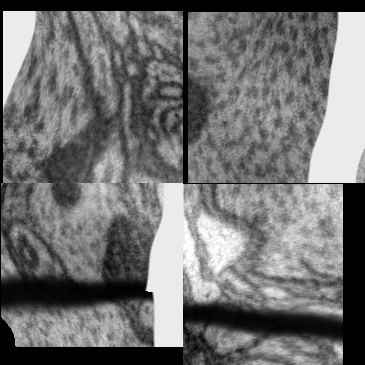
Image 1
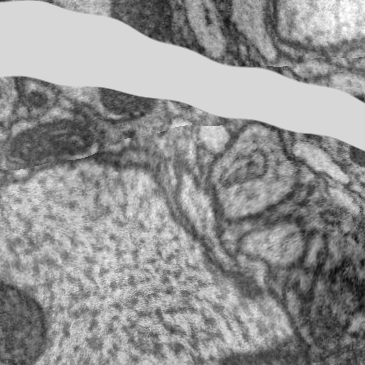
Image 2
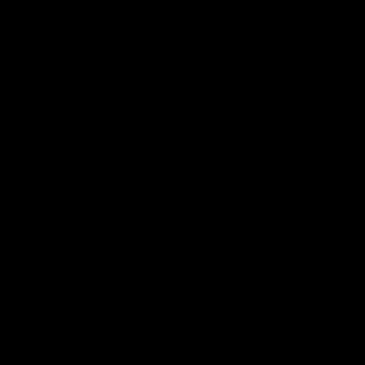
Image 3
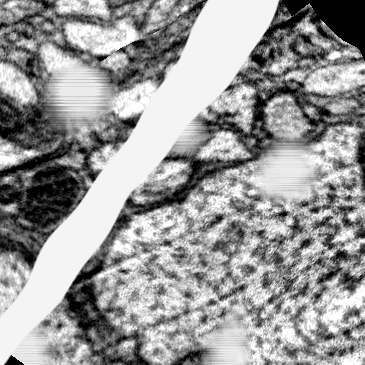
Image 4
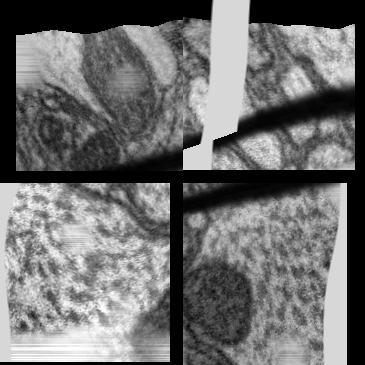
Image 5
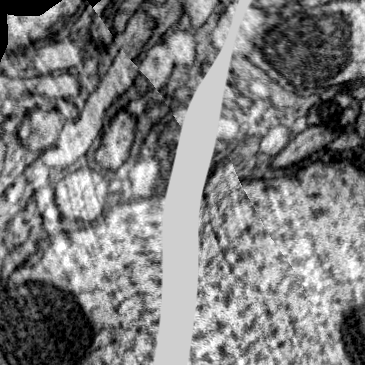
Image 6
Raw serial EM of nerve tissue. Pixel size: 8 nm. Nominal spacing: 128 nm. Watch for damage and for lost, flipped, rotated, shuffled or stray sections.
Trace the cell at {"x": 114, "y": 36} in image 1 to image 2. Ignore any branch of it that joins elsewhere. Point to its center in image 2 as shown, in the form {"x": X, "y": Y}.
{"x": 277, "y": 241}

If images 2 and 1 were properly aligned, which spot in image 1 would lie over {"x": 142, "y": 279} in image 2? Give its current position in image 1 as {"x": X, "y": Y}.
{"x": 305, "y": 42}

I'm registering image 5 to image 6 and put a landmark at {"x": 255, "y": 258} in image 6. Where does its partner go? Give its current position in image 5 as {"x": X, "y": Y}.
{"x": 322, "y": 236}

